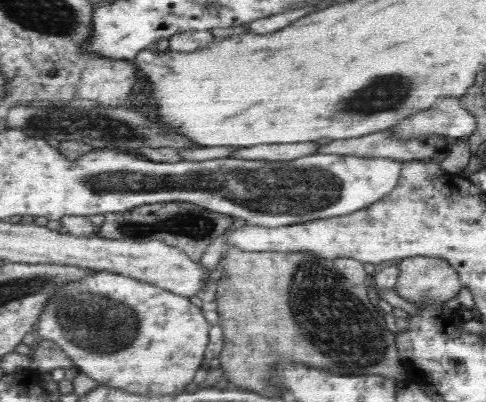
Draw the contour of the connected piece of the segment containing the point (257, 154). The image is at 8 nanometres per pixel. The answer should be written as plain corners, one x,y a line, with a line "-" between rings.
298,142
298,144
258,144
250,148
240,148
232,154
238,160
272,160
287,161
314,154
318,144
314,142

